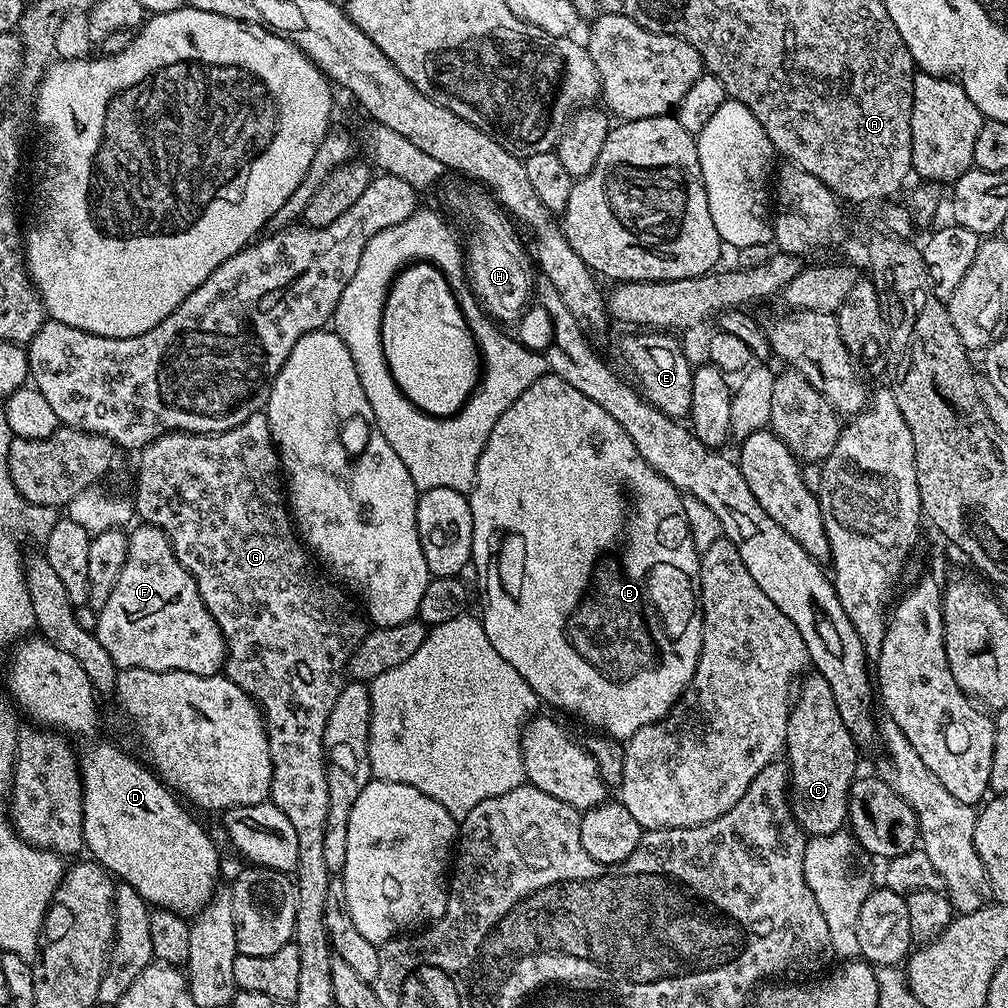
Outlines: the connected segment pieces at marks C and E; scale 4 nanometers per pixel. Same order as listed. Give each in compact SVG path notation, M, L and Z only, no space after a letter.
M815 670L809 671L795 689L794 703L788 709L784 746L790 773L792 816L800 824L800 829L809 837L829 836L841 831L848 818L848 791L852 781L858 776L858 771L856 772L858 745L850 730L846 730L846 722L842 722L842 714L838 714L838 705L834 703L834 693L831 692L829 683Z
M636 334L628 336L620 344L620 356L636 375L635 383L644 399L653 404L662 414L684 418L691 413L693 361L684 357L684 352L670 334Z

